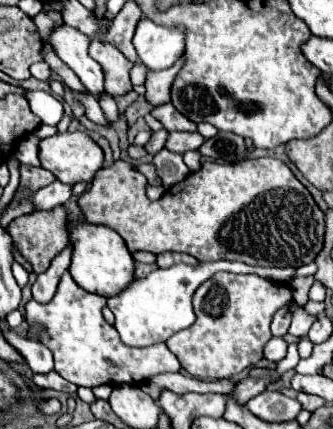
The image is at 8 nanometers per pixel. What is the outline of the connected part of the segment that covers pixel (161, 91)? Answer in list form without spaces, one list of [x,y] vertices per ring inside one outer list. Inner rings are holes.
[[[182,54],[172,68],[162,70],[162,72],[148,72],[148,76],[146,76],[146,98],[148,98],[154,106],[170,102],[172,82],[174,82],[174,78],[176,78],[176,74],[180,72],[180,68],[182,68],[184,62],[186,62],[186,58],[184,58],[184,54]]]

